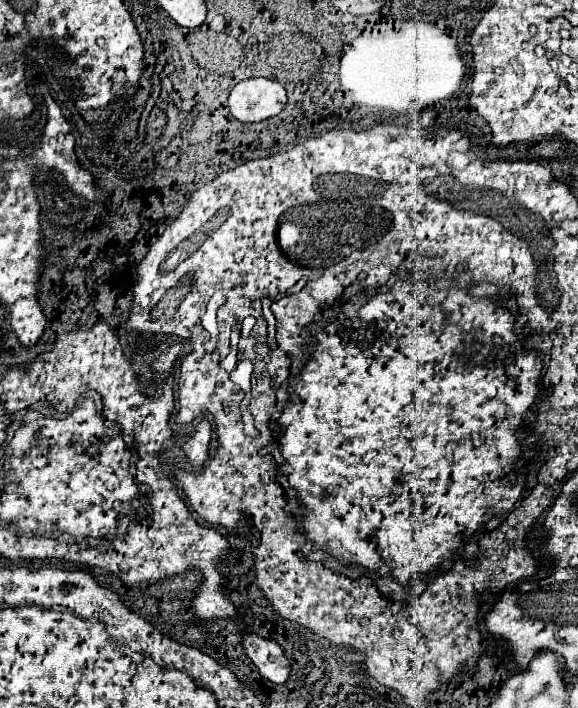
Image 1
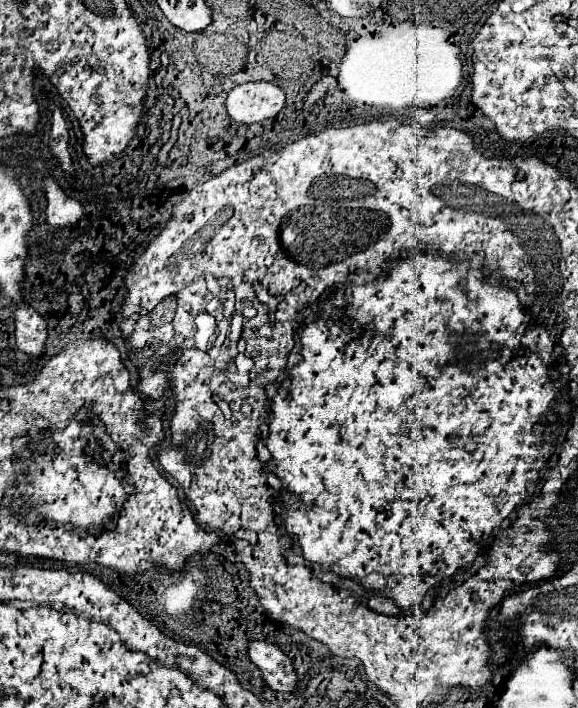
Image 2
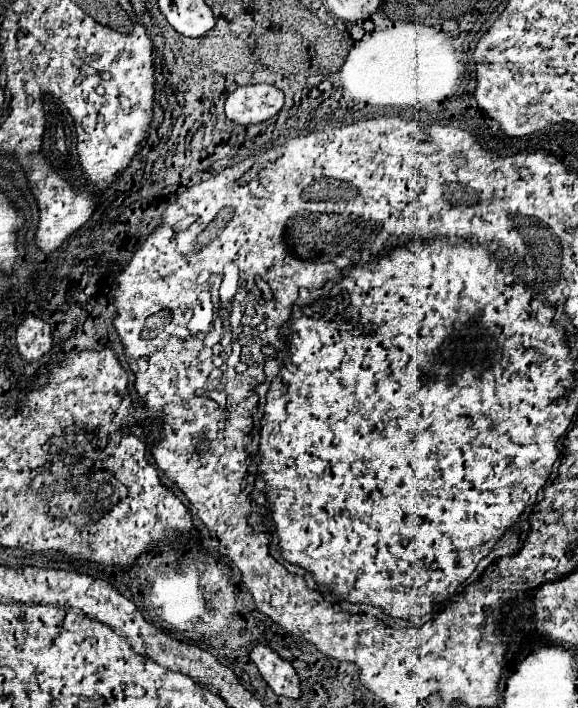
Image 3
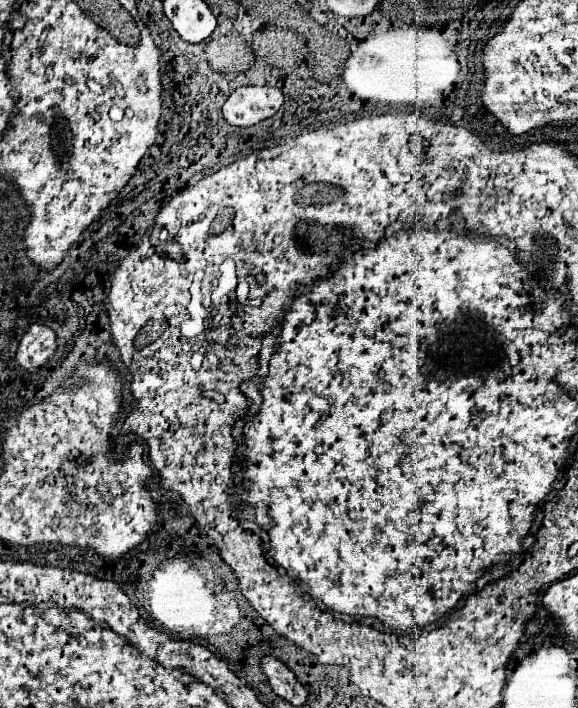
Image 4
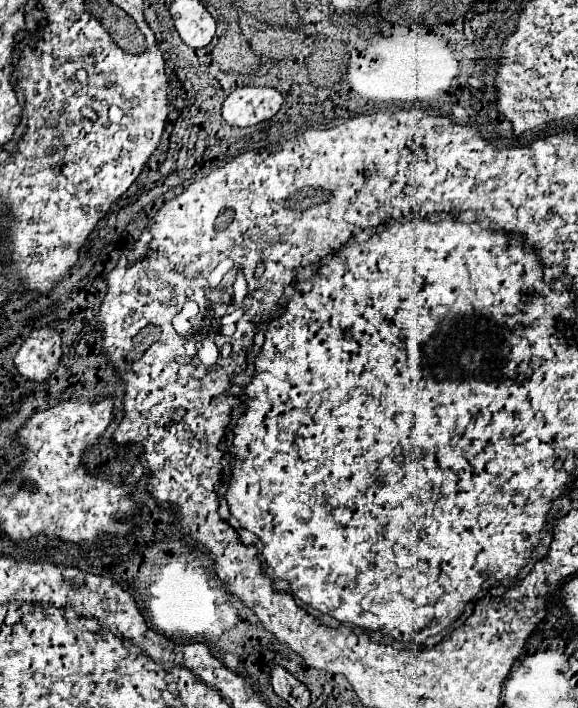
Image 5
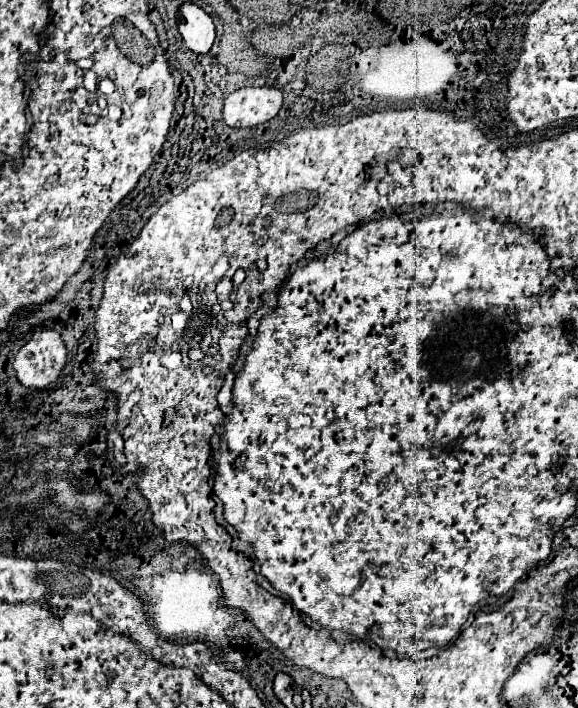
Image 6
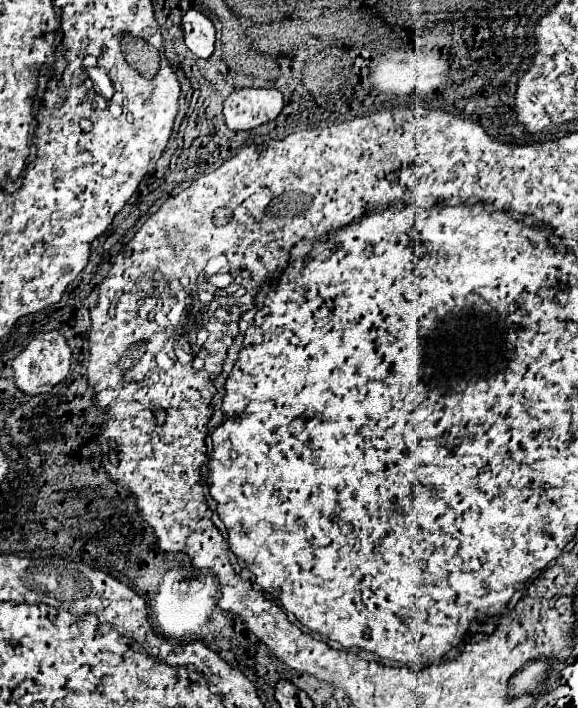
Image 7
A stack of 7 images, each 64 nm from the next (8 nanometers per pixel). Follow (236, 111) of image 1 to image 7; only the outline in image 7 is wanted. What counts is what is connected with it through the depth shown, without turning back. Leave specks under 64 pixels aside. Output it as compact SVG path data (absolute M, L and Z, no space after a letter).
M240 88L224 102L224 118L230 130L252 130L276 120L282 112L282 92L274 88Z

